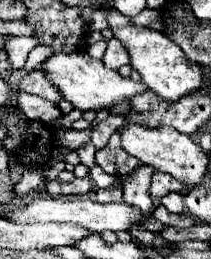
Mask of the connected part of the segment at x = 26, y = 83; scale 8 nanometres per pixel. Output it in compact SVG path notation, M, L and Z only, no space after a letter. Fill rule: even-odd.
M37 66L35 70L31 70L29 74L25 74L19 82L19 90L29 92L29 94L37 94L45 100L51 102L59 102L63 96L59 96L59 88L55 88L55 84L51 84L51 80L47 80L47 74L43 72L41 66Z

